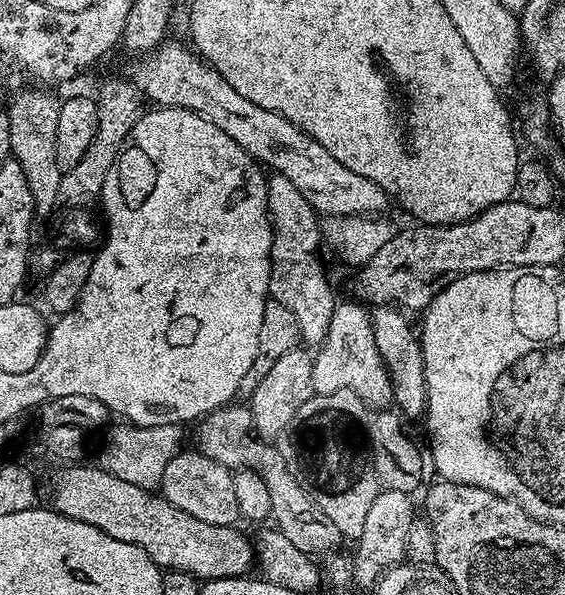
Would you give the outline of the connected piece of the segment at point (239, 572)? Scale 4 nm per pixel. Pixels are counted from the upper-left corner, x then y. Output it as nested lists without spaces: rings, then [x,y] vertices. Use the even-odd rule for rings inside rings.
[[[75,463],[70,467],[63,467],[55,477],[55,486],[51,489],[51,501],[56,513],[65,515],[69,519],[77,519],[81,523],[89,523],[105,535],[113,535],[113,539],[121,539],[121,543],[133,543],[141,547],[164,571],[180,569],[182,573],[189,573],[196,579],[210,579],[212,577],[241,577],[248,572],[250,565],[257,561],[257,549],[245,534],[235,525],[214,525],[201,523],[201,519],[193,519],[185,511],[173,507],[158,492],[141,487],[133,487],[133,483],[125,483],[125,479],[117,479],[117,475],[107,472],[102,467],[90,469],[87,463]]]

